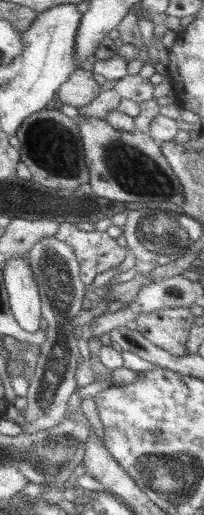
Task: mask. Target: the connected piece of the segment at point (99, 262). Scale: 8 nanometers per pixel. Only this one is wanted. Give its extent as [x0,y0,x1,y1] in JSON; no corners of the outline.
[56,219,130,288]

